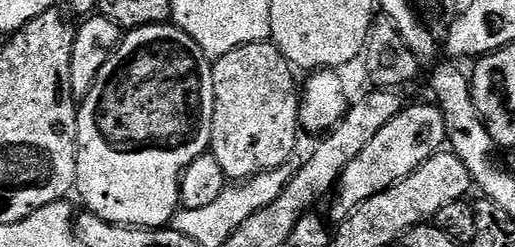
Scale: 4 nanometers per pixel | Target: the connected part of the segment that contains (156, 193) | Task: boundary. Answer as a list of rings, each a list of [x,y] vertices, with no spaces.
[[[144,23],[133,33],[123,34],[119,47],[106,59],[106,67],[98,71],[98,79],[78,105],[76,115],[76,184],[75,192],[80,192],[84,200],[83,208],[111,225],[131,225],[137,229],[162,229],[181,208],[180,175],[201,155],[209,152],[212,143],[212,124],[214,123],[214,75],[213,62],[207,53],[198,47],[198,43],[188,33],[184,33],[174,23]]]

